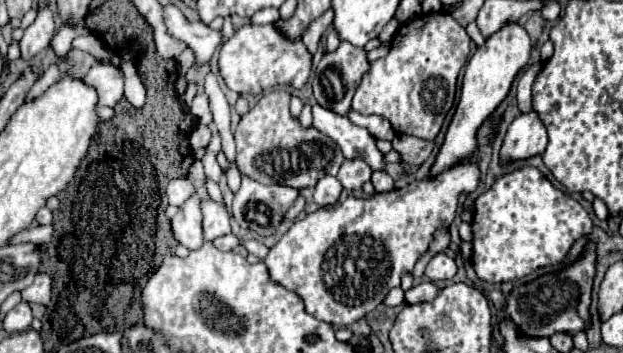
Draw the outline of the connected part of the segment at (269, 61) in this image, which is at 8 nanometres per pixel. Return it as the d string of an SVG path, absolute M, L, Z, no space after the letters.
M244 25L234 37L222 45L220 75L228 89L237 93L261 94L276 85L292 85L302 89L312 71L312 53L304 47L302 39L286 39L274 25Z

